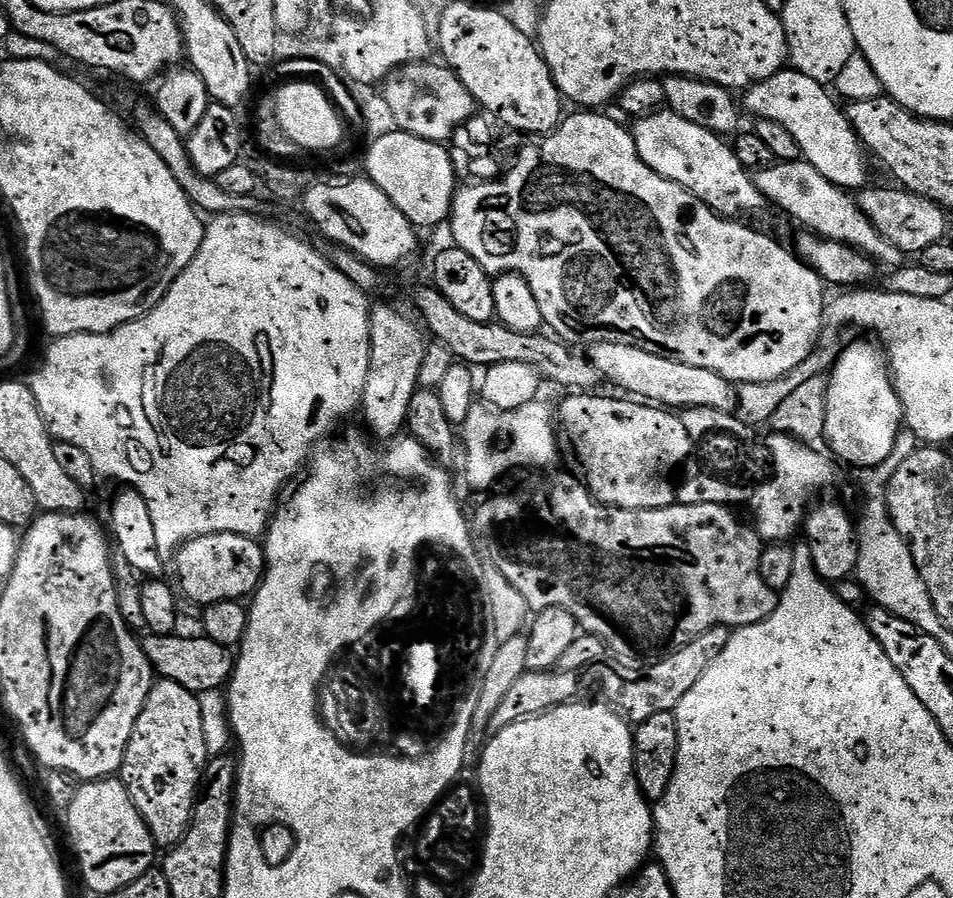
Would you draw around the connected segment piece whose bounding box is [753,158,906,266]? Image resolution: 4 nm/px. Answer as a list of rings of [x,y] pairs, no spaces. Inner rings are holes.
[[[801,158],[774,162],[768,168],[759,169],[753,175],[753,180],[765,201],[776,204],[804,224],[805,229],[815,232],[819,237],[855,246],[877,261],[885,260],[886,263],[892,264],[888,266],[900,266],[905,263],[905,253],[900,252],[898,246],[894,246],[884,235],[878,234],[877,228],[862,214],[855,197],[847,189],[830,182],[807,160]]]

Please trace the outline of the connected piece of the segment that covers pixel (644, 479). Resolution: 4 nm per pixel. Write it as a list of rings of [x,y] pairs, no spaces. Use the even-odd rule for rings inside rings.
[[[568,394],[558,408],[558,420],[564,423],[564,432],[584,467],[583,479],[592,495],[609,508],[665,508],[677,499],[678,492],[672,488],[672,471],[692,452],[694,441],[686,432],[681,417],[675,411],[648,402],[637,402],[632,398],[615,400],[612,396],[596,394]]]

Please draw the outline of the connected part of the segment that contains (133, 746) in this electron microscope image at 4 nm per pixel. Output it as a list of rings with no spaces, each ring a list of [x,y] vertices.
[[[157,679],[142,714],[138,714],[138,722],[134,722],[134,734],[130,734],[118,773],[160,850],[175,848],[192,825],[200,777],[210,759],[200,700],[197,693],[178,686],[178,682]]]

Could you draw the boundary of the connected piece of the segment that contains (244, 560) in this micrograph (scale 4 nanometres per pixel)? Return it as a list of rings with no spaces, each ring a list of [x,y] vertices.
[[[206,534],[176,549],[176,580],[179,591],[199,606],[251,597],[264,578],[264,546],[259,539],[242,534]]]

